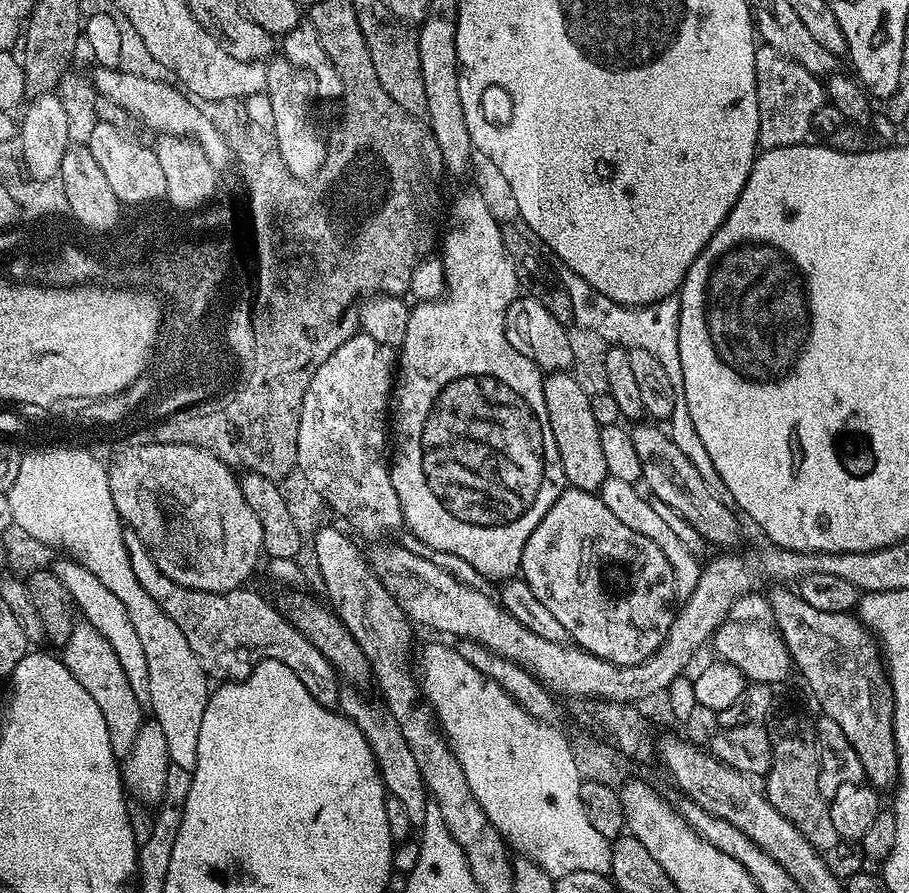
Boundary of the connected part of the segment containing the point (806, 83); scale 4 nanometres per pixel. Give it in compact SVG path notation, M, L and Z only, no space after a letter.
M759 45L755 52L756 93L759 102L759 145L763 149L803 143L811 133L812 120L826 102L823 81L801 64L770 45Z

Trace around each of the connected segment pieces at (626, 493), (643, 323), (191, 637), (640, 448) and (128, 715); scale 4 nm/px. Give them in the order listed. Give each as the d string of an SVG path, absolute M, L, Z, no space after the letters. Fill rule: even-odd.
M609 475L606 482L602 482L598 495L602 502L606 502L606 506L610 506L612 513L625 526L630 526L630 530L638 530L638 534L646 534L646 538L650 538L650 542L654 542L658 546L658 550L662 550L662 554L666 554L666 562L670 562L670 570L674 570L674 586L677 597L681 601L690 598L690 594L694 592L698 583L702 567L701 561L696 561L699 560L697 553L689 550L686 542L682 542L682 538L678 538L678 534L674 534L674 529L658 515L655 503L637 485L622 482L622 478L614 478Z
M565 271L562 276L566 290L570 290L570 298L574 302L574 324L575 327L585 328L596 336L601 336L612 346L626 349L641 348L650 350L662 366L666 366L666 374L670 374L670 382L677 394L683 393L682 382L682 358L678 358L678 318L680 317L680 297L673 294L656 304L643 306L629 306L619 304L606 294L594 290L590 282L586 282L578 274Z
M136 531L124 533L131 565L142 588L164 612L178 622L178 626L192 649L200 655L205 665L217 668L229 681L242 680L252 673L255 664L262 660L277 660L302 678L306 690L314 694L319 704L335 709L340 702L341 677L336 668L307 640L290 621L283 611L279 612L272 604L267 604L256 592L248 592L247 587L235 588L232 592L199 592L193 588L174 582L157 566L153 553L149 551Z
M652 422L644 423L637 423L631 429L634 451L638 453L638 462L642 462L643 487L656 500L666 502L670 510L686 518L686 522L690 522L690 526L694 526L694 530L698 530L698 534L709 545L717 544L717 549L720 550L735 549L740 540L741 517L727 503L724 505L716 497L719 496L717 489L711 488L702 478L702 474L694 470L694 462L690 462L690 458L686 458L686 454L682 454L682 450L674 446L671 435L665 429L664 432L660 429L663 427Z
M87 622L77 623L74 634L68 639L67 644L63 645L62 652L65 666L72 671L74 678L78 678L78 682L82 682L82 686L86 686L86 690L98 704L106 720L110 746L113 747L116 759L121 762L126 760L133 749L138 730L144 723L141 706L143 703L128 681L118 654L99 630Z

